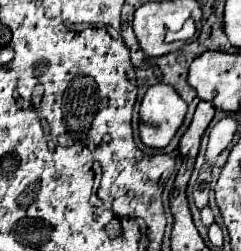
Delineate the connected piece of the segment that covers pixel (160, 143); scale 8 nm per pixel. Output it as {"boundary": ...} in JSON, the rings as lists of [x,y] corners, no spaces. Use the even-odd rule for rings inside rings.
{"boundary":[[[168,84],[150,86],[140,106],[140,138],[150,148],[164,148],[184,122],[188,104]]]}

